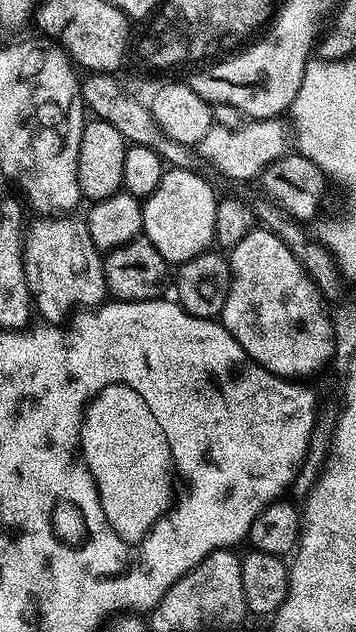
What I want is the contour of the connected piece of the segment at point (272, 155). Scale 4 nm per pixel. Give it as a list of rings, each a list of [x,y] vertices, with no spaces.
[[[278,118],[250,120],[234,130],[215,124],[208,132],[204,132],[204,140],[198,142],[196,153],[203,163],[207,162],[226,178],[235,178],[238,182],[246,182],[249,178],[257,179],[266,167],[287,153],[288,130],[280,123]]]

